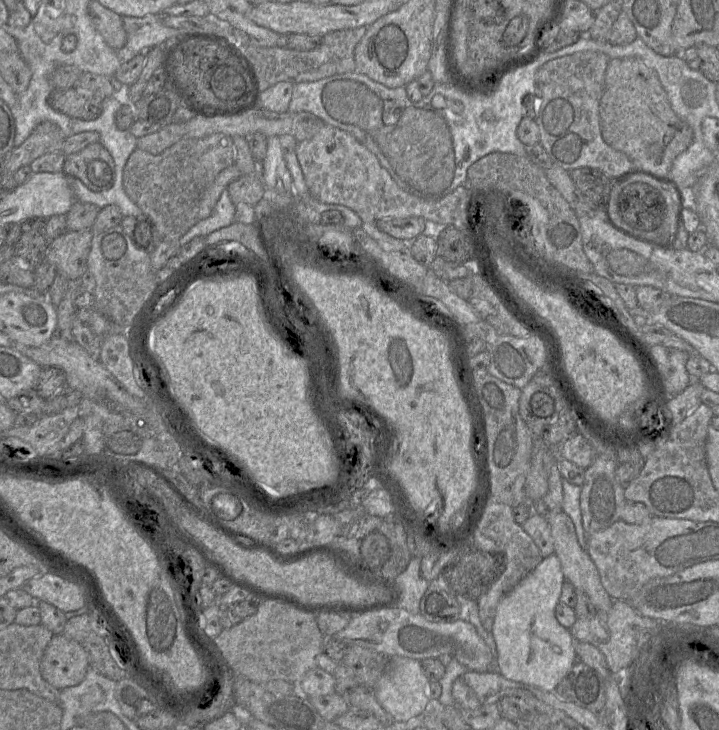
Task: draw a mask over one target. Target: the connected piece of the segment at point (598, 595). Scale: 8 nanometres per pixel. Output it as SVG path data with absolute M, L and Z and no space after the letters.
M564 512L548 514L544 516L551 529L551 536L554 544L554 554L559 558L565 580L572 584L575 589L583 591L591 600L597 611L608 611L614 600L604 589L599 572L590 555L578 542L574 524L571 518Z

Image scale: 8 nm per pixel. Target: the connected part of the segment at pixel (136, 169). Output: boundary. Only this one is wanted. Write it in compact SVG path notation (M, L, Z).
M223 133L211 134L204 138L182 139L161 154L153 155L136 148L130 155L123 174L123 187L129 198L142 210L154 227L154 250L150 254L154 271L165 267L167 261L178 254L181 238L197 221L197 203L202 193L215 180L218 174L235 163L235 150L232 137Z

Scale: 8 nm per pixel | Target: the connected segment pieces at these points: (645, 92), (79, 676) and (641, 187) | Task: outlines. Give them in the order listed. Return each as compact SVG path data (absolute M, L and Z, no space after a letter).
M638 57L610 59L606 74L604 91L599 105L600 128L603 140L612 148L624 153L633 164L629 171L651 173L663 178L669 175L674 159L684 152L693 141L693 130L672 110L667 94L657 73Z
M64 634L53 635L41 663L42 677L53 687L62 690L80 684L90 666L87 651Z
M634 174L611 187L606 206L610 220L617 227L639 238L655 242L660 248L673 246L679 232L682 202L670 184L644 174Z

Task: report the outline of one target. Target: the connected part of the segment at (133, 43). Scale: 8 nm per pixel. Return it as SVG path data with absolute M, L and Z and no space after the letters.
M148 14L143 17L122 17L127 34L126 44L117 51L122 63L128 62L138 54L152 47L162 46L169 38L181 40L196 34L194 31L185 32L170 28L162 22L162 15Z

